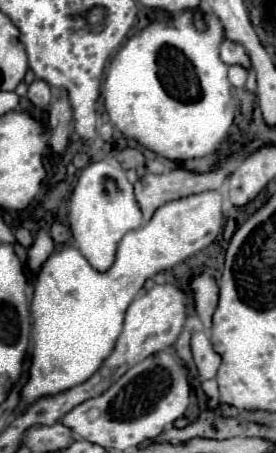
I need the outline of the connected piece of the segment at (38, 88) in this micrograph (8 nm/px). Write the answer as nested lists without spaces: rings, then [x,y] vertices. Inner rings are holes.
[[[34,80],[34,82],[30,84],[30,88],[28,88],[28,100],[30,100],[38,110],[46,112],[48,106],[50,106],[48,102],[52,102],[52,98],[54,98],[54,92],[50,90],[50,86],[48,86],[46,82]]]

